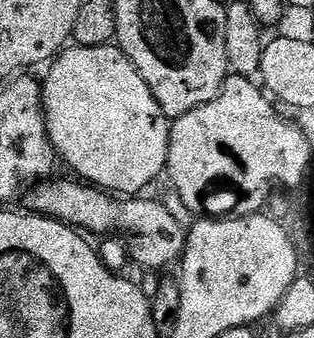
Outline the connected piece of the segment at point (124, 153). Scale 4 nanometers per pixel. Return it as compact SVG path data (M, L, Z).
M109 44L106 46L78 46L69 45L67 48L57 53L54 61L47 67L48 75L42 78L42 93L44 96L44 118L48 121L48 135L55 147L57 155L72 170L77 170L79 177L83 181L105 191L115 192L120 196L136 196L144 190L156 177L165 173L168 165L168 131L170 129L170 119L167 114L162 112L162 108L158 104L158 100L154 100L154 96L150 92L150 88L146 84L146 80L142 80L142 76L138 72L138 68L134 68L134 64L127 58L120 49L119 45Z

